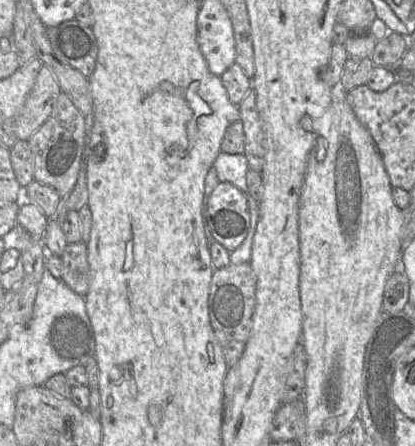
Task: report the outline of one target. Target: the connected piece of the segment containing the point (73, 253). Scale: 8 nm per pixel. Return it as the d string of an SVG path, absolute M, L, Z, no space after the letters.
M68 244L61 255L63 264L61 281L72 291L85 297L89 288L87 244Z

